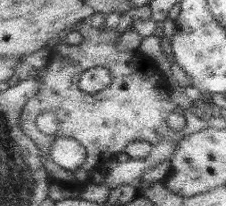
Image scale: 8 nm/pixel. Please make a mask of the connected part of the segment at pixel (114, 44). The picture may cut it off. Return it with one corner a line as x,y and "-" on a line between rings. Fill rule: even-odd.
76,23
62,31
58,37
59,43
49,49
51,56
46,68
39,74
43,83
41,88
23,108
21,119
25,125
24,133
27,133
43,151
43,164
52,179
66,186
81,188
91,183
89,171
114,159
117,153
122,153
127,145
134,141
147,141
153,145
162,143
165,139
179,142
191,133
209,128
207,117
195,110
184,111
172,101
166,77
140,49
118,49
120,36
115,28
104,25
94,28
84,23
-
72,32
82,35
80,44
66,43
66,37
-
98,66
106,67
112,72
112,85
102,91
88,93
79,86
79,79
85,71
-
170,113
185,115
185,127
179,131
170,129
166,123
-
38,115
48,117
48,125
57,125
58,130
50,131
48,127
46,133
46,129
34,127
-
62,136
77,139
87,149
87,160
77,170
60,167
51,156
53,141

